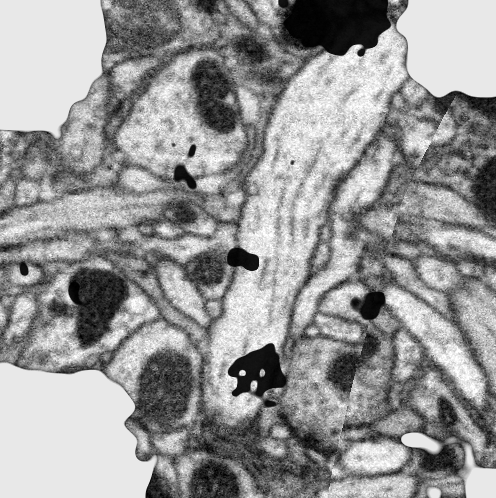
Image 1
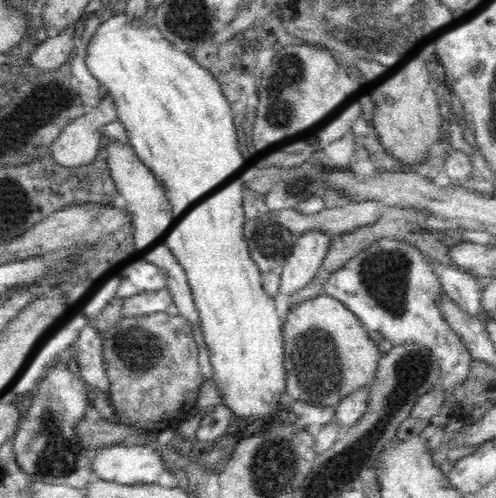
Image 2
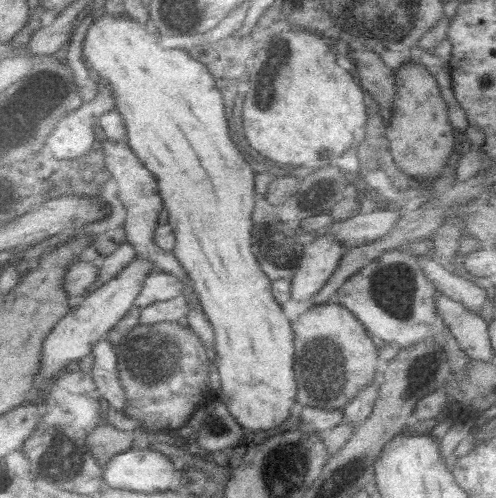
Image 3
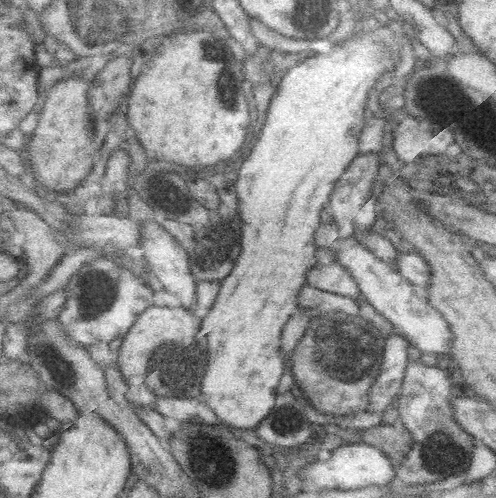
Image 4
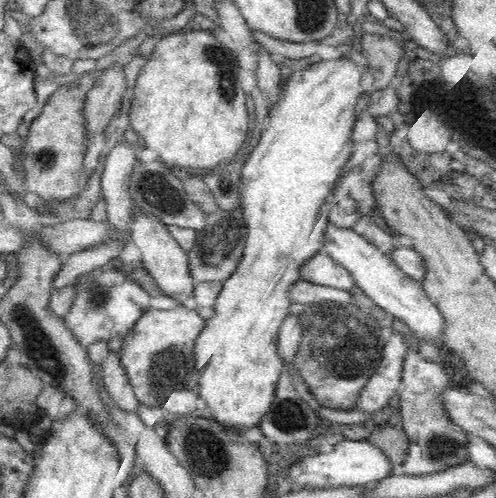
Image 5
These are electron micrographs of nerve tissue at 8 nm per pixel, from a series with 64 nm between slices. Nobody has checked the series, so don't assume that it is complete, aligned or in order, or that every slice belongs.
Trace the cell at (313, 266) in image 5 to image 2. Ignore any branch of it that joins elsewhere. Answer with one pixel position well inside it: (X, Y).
(135, 275)

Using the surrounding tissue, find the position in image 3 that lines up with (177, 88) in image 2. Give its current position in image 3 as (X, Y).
(171, 81)

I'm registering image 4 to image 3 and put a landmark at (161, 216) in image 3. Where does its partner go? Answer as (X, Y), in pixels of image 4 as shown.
(328, 221)

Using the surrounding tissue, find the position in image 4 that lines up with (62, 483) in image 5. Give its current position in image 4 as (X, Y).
(76, 469)

